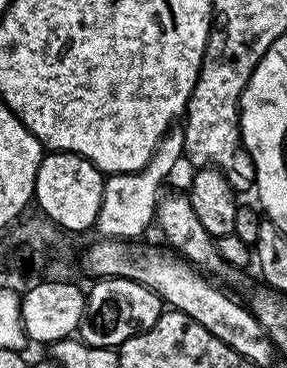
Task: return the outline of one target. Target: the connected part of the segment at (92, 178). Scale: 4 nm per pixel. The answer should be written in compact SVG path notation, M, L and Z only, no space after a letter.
M49 152L42 157L39 164L39 172L35 176L35 188L33 196L35 206L38 206L40 213L53 224L53 226L65 230L89 230L92 231L99 216L100 204L103 201L103 190L106 175L97 169L91 160L87 160L78 154L63 154L60 152Z

